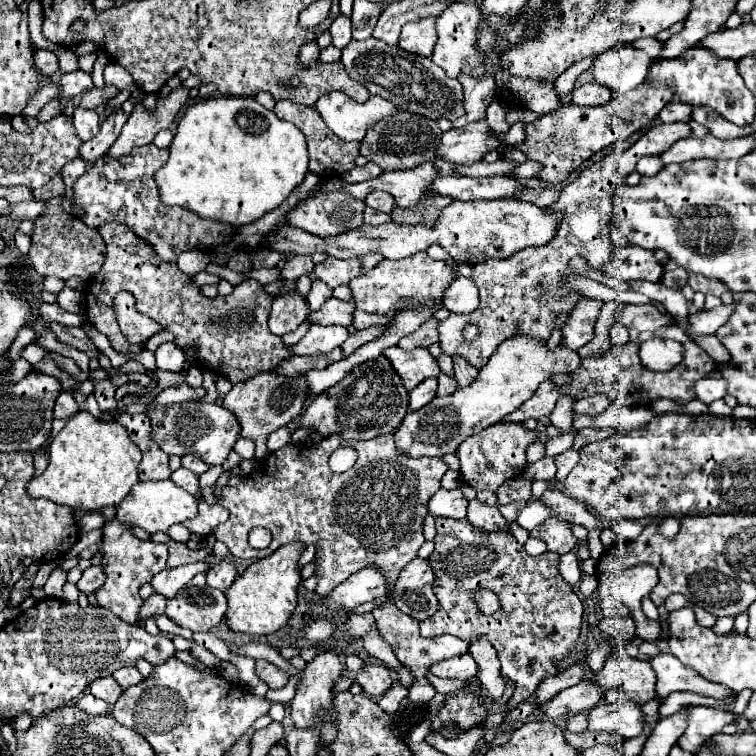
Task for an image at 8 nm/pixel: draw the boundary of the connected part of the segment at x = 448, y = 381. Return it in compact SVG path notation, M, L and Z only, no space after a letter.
M440 372L440 376L438 376L438 396L448 396L448 394L456 392L458 388L460 386L458 386L454 376L448 376L448 374Z

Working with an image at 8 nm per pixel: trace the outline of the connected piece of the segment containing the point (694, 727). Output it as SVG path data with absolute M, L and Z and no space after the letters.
M694 706L690 708L688 714L688 728L680 736L678 744L684 750L698 750L708 738L714 734L720 734L726 724L736 722L736 716L728 710L718 710L718 708L708 708L708 706Z

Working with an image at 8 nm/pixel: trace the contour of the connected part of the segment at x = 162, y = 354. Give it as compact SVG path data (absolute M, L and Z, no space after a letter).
M164 342L156 350L156 368L178 372L184 364L184 352L174 342Z

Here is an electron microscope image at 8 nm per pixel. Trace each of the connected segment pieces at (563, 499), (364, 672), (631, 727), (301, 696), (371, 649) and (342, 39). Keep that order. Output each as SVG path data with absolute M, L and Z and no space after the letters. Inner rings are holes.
M546 490L540 498L544 498L544 504L554 512L558 520L564 520L568 524L578 524L588 530L588 548L592 558L598 560L605 551L600 540L600 534L603 530L601 521L584 506L578 504L576 500L568 498L560 490Z
M372 662L358 670L356 684L360 684L368 696L382 696L392 686L392 672L386 666Z
M614 702L614 704L598 704L588 714L588 730L592 732L614 732L624 738L634 738L642 734L644 712L638 702Z
M328 650L328 652L322 652L318 654L312 662L306 664L298 684L296 684L296 696L292 700L292 720L296 724L296 728L308 728L314 724L314 716L318 712L324 712L326 716L326 724L322 728L322 740L320 740L320 746L324 746L326 742L332 742L336 738L336 730L332 728L332 720L334 720L334 704L332 704L332 688L334 688L334 682L336 678L342 674L344 666L338 658L338 654L334 650Z
M377 629L364 636L364 648L366 648L366 652L368 652L370 656L382 660L390 670L398 670L398 668L400 668L400 662L396 660L392 648L390 648L384 640L380 640Z
M340 14L340 16L332 22L332 26L328 28L328 32L330 32L330 36L332 36L332 44L342 50L342 48L352 40L352 34L350 34L350 18Z

